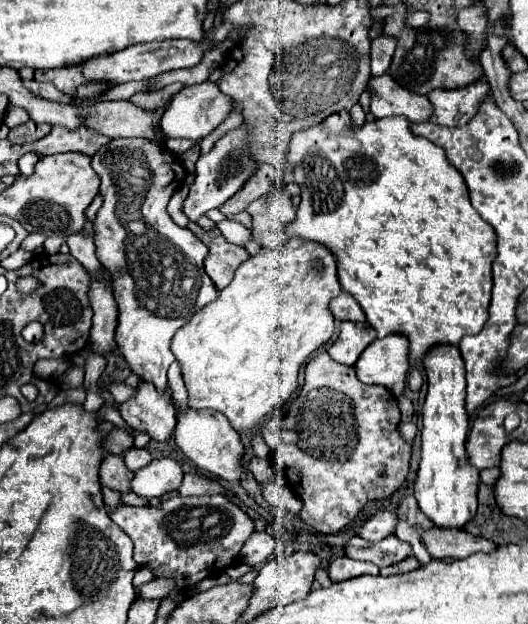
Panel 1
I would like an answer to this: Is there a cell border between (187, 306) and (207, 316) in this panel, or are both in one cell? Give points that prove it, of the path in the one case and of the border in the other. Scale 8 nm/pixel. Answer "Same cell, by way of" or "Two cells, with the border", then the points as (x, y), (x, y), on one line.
Two cells, with the border (177, 361), (176, 356), (171, 350), (171, 342), (174, 335), (181, 328), (184, 328), (184, 325), (202, 307), (218, 299), (219, 292)

